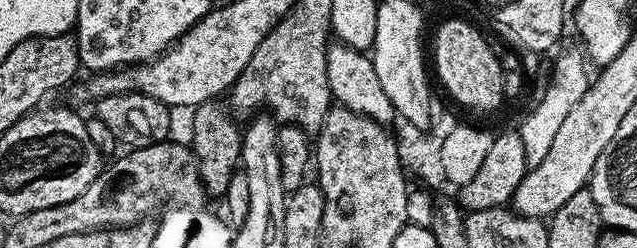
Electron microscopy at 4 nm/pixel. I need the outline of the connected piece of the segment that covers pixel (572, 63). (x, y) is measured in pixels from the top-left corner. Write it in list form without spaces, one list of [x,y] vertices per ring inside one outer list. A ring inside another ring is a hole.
[[[564,33],[558,41],[555,52],[554,65],[550,75],[550,83],[547,85],[542,97],[535,105],[532,113],[525,119],[521,132],[526,135],[530,133],[538,133],[538,145],[529,144],[526,149],[526,162],[535,165],[544,159],[547,151],[551,149],[552,143],[560,126],[568,117],[570,111],[575,107],[576,103],[583,98],[589,89],[590,74],[586,71],[588,61],[585,56],[585,50],[579,41],[579,38],[570,33]]]

